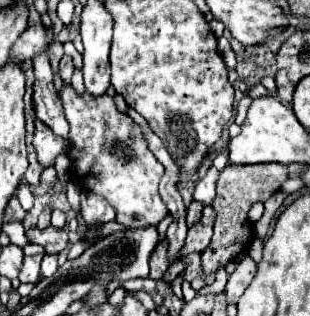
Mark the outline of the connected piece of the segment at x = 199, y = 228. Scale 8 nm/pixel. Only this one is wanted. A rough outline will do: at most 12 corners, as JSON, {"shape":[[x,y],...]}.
{"shape":[[204,208],[202,220],[190,228],[180,258],[204,252],[212,238],[212,208]]}

